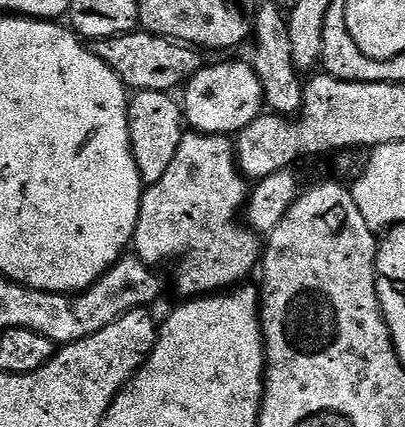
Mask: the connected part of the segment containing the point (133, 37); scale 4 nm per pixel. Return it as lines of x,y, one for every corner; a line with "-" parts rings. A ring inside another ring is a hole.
137,30
127,35
117,35
107,39
93,40
92,50
108,69
112,69
121,77
122,84
131,92
164,91
177,92
183,85
194,78
197,71
201,71
204,60
195,48
184,44
175,43
173,39
165,39
153,35
151,31

